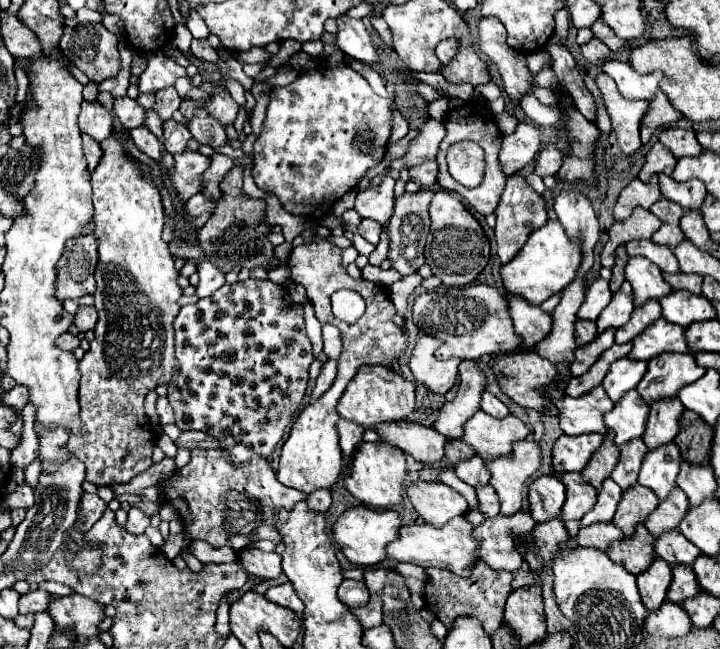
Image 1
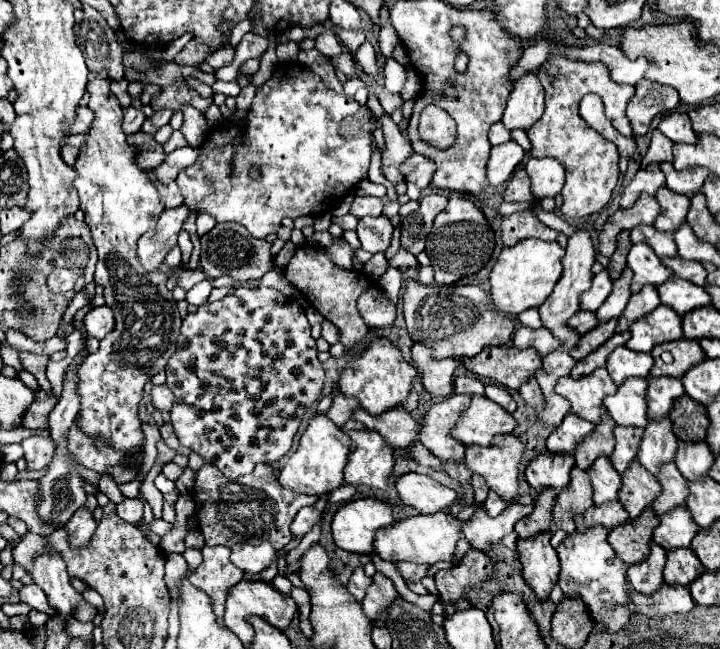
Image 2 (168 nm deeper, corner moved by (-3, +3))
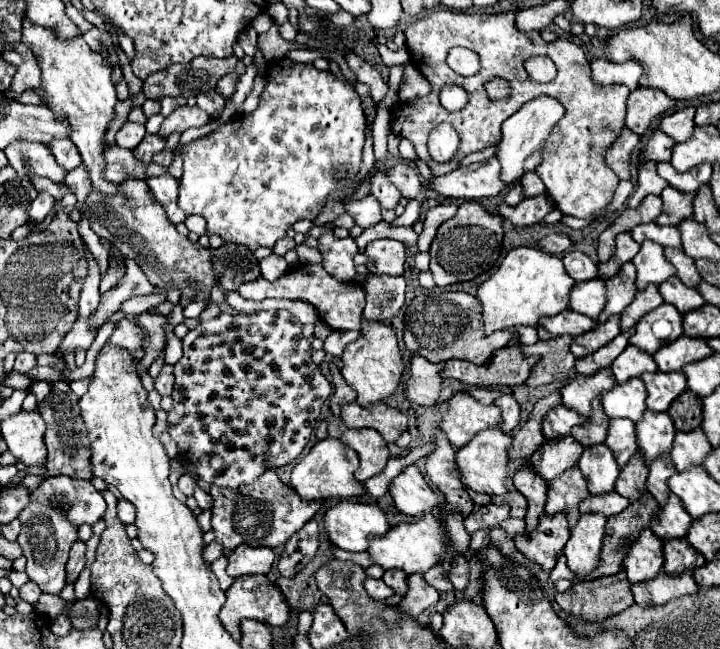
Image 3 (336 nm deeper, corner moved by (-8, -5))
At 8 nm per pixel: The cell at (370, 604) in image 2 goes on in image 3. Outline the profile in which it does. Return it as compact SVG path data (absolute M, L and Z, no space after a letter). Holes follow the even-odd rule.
M385 570L383 582L389 584L397 596L403 596L407 592L407 574L405 572L395 572L395 570Z

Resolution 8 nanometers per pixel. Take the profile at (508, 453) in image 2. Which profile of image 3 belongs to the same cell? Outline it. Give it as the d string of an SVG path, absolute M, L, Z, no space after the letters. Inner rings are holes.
M495 428L481 432L477 440L471 440L471 444L457 450L457 464L463 476L463 484L467 488L475 488L475 492L483 492L489 496L495 494L505 496L507 494L505 480L509 476L509 446L511 446L511 436Z

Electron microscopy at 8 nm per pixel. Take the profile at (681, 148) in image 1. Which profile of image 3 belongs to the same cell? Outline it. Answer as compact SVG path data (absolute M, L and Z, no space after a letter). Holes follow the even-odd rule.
M689 106L685 110L677 110L669 116L665 116L659 124L659 128L671 136L675 142L687 142L695 130L695 124L693 124L693 116L695 116L695 108Z

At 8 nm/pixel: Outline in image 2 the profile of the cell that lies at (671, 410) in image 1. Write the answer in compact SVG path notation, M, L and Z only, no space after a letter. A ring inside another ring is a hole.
M648 376L648 392L646 392L646 402L648 402L648 418L660 420L670 412L670 406L678 396L684 394L682 380L674 380L672 376Z

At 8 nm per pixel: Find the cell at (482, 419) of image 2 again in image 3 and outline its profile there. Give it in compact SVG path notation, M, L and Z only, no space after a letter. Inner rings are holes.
M457 392L449 400L449 412L443 418L443 432L455 448L463 448L469 444L477 432L487 428L499 428L501 412L495 404L479 404L473 396L465 392Z

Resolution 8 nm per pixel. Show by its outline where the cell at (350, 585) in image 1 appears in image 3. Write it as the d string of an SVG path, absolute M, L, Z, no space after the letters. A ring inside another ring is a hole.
M365 578L363 580L363 588L365 592L373 598L373 600L385 600L387 596L391 596L391 588L383 582L383 580L373 580L373 578Z

